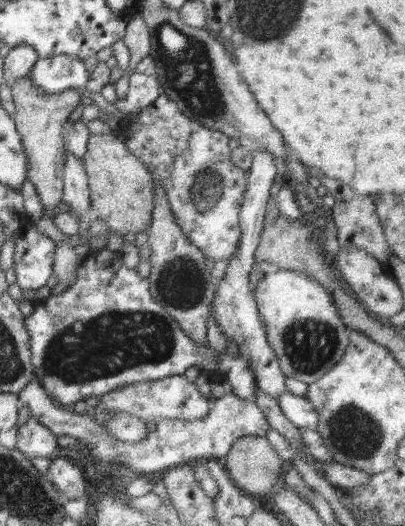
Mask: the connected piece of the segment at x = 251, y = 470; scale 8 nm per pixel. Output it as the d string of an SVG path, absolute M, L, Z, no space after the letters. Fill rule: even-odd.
M250 436L238 438L222 463L242 491L258 496L278 481L283 460L266 437Z

